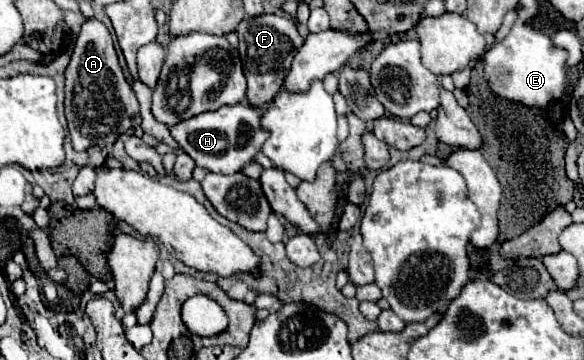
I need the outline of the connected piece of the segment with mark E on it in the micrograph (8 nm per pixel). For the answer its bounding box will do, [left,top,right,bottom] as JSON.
[484,22,568,108]

